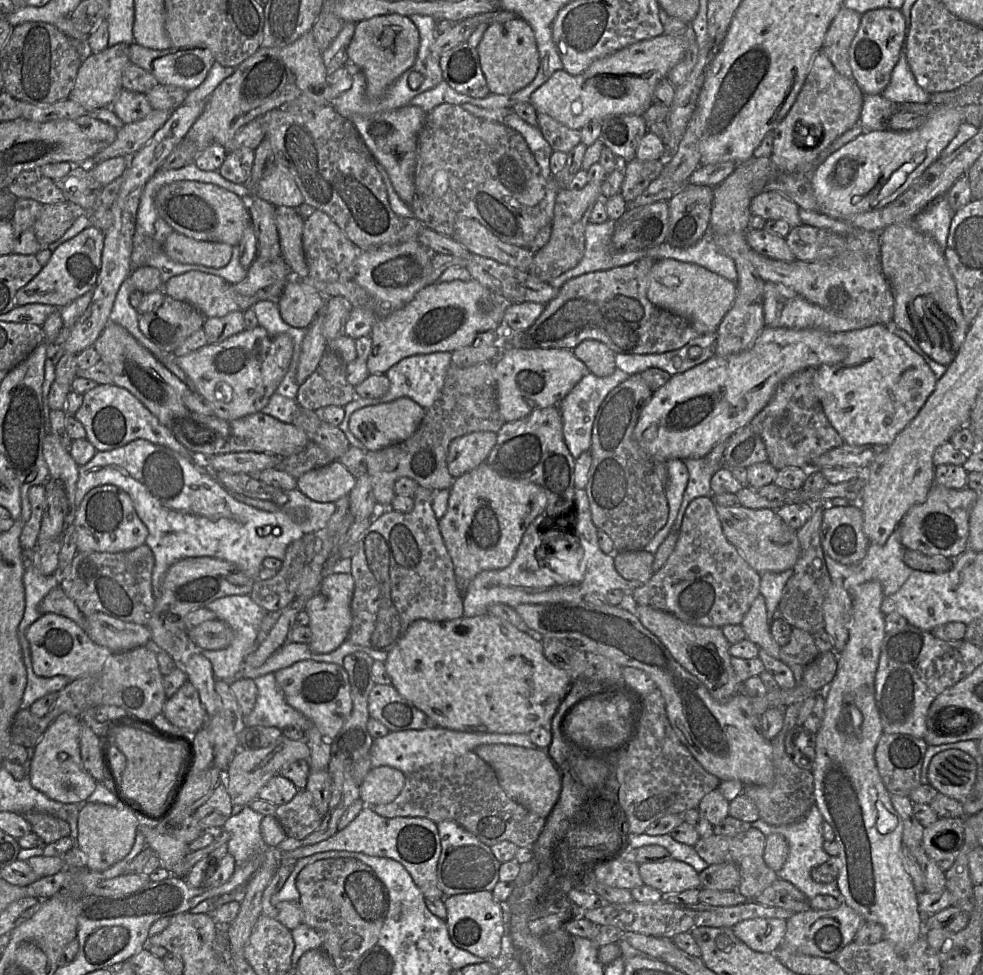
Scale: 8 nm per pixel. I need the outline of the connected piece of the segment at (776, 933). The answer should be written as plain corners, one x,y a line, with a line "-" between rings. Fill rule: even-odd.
753,918
732,927
734,934
753,951
775,954
786,933
787,920
781,918

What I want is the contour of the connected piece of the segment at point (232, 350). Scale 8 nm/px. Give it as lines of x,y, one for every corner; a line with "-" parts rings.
259,325
254,329
245,329
220,343
207,344
189,354
176,357
176,364
186,373
192,390
211,403
214,415
229,421
261,412
267,406
289,369
293,348
293,339
288,334
270,335

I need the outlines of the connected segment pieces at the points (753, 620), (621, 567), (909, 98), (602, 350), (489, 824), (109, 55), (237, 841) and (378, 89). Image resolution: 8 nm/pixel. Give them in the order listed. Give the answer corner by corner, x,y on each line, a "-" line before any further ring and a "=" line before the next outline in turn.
758,595
750,609
744,616
741,626
746,634
746,639
764,649
773,658
780,659
780,646
770,633
769,619
763,595
=
644,549
636,551
616,551
614,565
617,572
626,580
646,583
654,574
654,555
=
905,48
901,49
899,60
892,71
891,80
882,95
898,104
929,103
930,93
917,84
909,67
=
586,339
572,351
587,366
589,373
595,376
610,376
617,368
615,363
616,353
599,340
=
475,751
467,752
464,755
455,757
453,760
432,764
405,775
404,787
392,802
385,805
371,806
380,816
385,818
425,817
436,824
444,820
452,820
474,834
489,847
507,840
513,842
518,847
531,848
544,828
546,818
529,811
510,798
500,786
494,770
=
119,43
114,46
108,46
103,51
84,58
68,98
77,102
89,112
111,107
114,99
122,90
123,69
130,63
128,56
129,46
125,43
=
246,805
240,813
230,816
225,822
223,829
230,835
227,853
235,858
237,867
250,859
262,857
262,868
277,869
281,851
264,842
260,832
263,817
=
379,15
356,23
348,46
348,63
357,66
366,79
369,98
381,97
387,88
416,61
420,44
419,31
412,20
403,15

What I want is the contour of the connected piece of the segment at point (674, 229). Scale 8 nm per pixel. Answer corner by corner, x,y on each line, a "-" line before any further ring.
686,184
669,200
667,242
679,248
695,245
709,232
714,188

